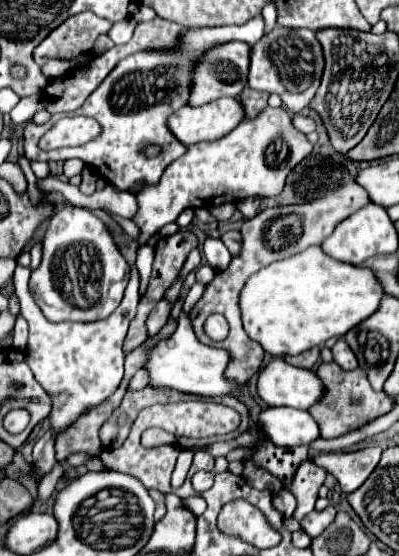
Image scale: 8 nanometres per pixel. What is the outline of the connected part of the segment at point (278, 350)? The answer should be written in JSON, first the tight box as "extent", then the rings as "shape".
{"extent":[239,247,383,357],"shape":[[[307,247],[251,275],[241,289],[239,309],[245,333],[269,355],[279,357],[299,355],[335,335],[345,335],[377,311],[381,297],[383,289],[373,271],[335,261],[321,247]]]}

